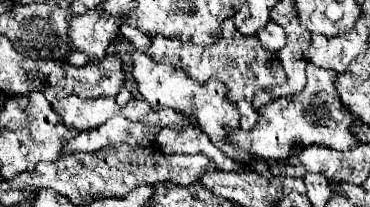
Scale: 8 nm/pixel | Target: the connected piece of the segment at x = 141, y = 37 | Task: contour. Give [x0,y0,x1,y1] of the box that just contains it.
[120,23,150,53]

